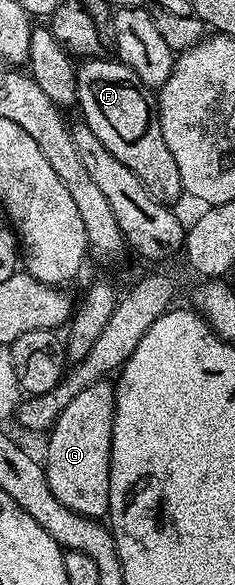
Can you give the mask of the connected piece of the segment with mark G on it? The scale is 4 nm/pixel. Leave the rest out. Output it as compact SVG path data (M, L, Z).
M101 380L88 384L80 396L75 396L68 403L68 408L60 412L53 426L48 431L50 439L46 442L46 458L44 469L48 488L52 488L52 496L77 514L99 520L107 517L110 509L110 453L112 452L112 424L114 423L114 386L109 381Z

